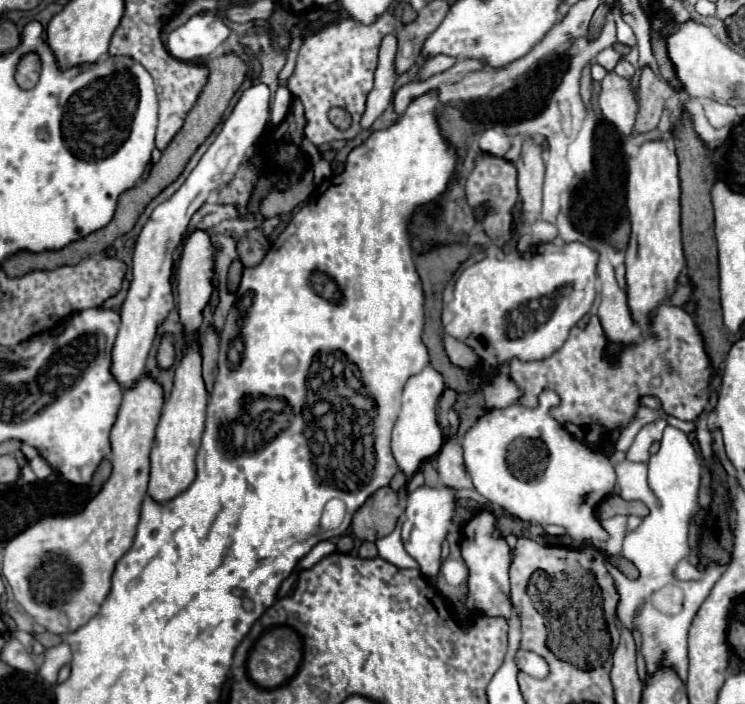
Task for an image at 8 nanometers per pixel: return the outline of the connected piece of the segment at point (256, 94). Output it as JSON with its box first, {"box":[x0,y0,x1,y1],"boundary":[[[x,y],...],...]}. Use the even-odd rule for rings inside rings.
{"box":[111,84,271,388],"boundary":[[[257,84],[241,94],[231,116],[223,122],[215,142],[207,148],[207,152],[193,168],[185,184],[171,198],[159,204],[153,210],[147,224],[143,226],[135,244],[131,288],[121,306],[121,328],[117,332],[117,340],[111,350],[111,374],[121,388],[131,388],[143,376],[157,326],[175,308],[169,276],[171,276],[175,248],[179,246],[191,216],[207,202],[207,198],[215,190],[219,190],[221,184],[229,184],[233,180],[241,160],[247,156],[247,152],[253,148],[257,138],[269,124],[269,96],[271,94],[265,84]]]}

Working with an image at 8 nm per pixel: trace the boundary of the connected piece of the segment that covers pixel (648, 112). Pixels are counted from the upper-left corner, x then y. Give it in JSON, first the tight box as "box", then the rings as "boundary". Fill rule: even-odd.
{"box":[635,68,675,134],"boundary":[[[647,68],[641,76],[641,86],[639,86],[639,118],[635,122],[635,130],[639,134],[649,132],[653,128],[657,128],[659,124],[659,116],[661,110],[665,108],[665,100],[675,94],[675,90],[671,90],[671,86],[663,80],[655,78],[655,72],[651,68]]]}

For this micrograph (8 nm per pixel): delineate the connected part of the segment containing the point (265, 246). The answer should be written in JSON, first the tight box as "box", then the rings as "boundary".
{"box":[237,230,269,268],"boundary":[[[259,230],[247,232],[237,242],[237,254],[239,254],[239,260],[245,268],[257,266],[265,258],[267,250],[269,250],[269,242],[265,242],[265,236]]]}

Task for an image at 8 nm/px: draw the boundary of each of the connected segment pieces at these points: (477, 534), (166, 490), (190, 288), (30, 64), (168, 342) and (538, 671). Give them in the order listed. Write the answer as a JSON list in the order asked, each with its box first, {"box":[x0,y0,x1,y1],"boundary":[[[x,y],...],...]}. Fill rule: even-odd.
[{"box":[461,512,511,616],"boundary":[[[489,512],[477,514],[463,530],[461,536],[461,556],[469,568],[469,596],[467,608],[471,612],[481,612],[487,616],[505,616],[511,614],[511,600],[509,600],[509,562],[511,550],[507,542],[501,538],[495,516]]]},{"box":[147,346,207,504],"boundary":[[[189,346],[185,350],[183,360],[175,368],[173,390],[163,406],[163,414],[155,434],[155,444],[151,450],[151,476],[149,476],[147,494],[159,504],[169,502],[173,496],[187,490],[187,486],[195,480],[195,454],[199,450],[203,434],[205,406],[207,406],[207,390],[201,378],[201,354],[197,346]]]},{"box":[177,230,213,332],"boundary":[[[197,230],[189,236],[181,260],[179,260],[179,268],[177,268],[177,290],[179,290],[179,318],[185,326],[187,332],[197,332],[201,326],[201,312],[205,308],[205,304],[209,302],[211,294],[213,294],[213,286],[211,286],[211,276],[213,276],[213,246],[209,236],[203,230]]]},{"box":[17,54,41,90],"boundary":[[[27,54],[21,58],[21,64],[17,68],[17,84],[19,88],[23,90],[31,90],[37,80],[39,80],[39,72],[41,72],[41,66],[39,66],[39,58],[37,54]]]},{"box":[157,334,175,370],"boundary":[[[163,334],[161,344],[157,348],[157,364],[163,370],[169,370],[175,362],[175,348],[173,348],[173,334]]]},{"box":[515,650,549,678],"boundary":[[[519,650],[515,660],[517,660],[517,668],[527,672],[527,674],[531,674],[531,676],[543,678],[543,676],[549,674],[549,664],[539,654],[531,654],[531,652],[521,652]]]}]

